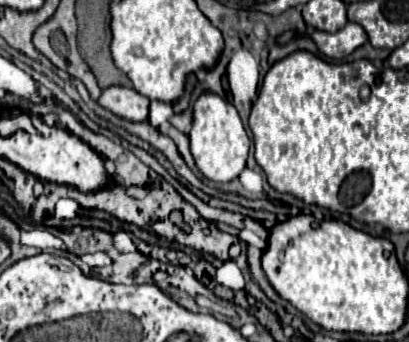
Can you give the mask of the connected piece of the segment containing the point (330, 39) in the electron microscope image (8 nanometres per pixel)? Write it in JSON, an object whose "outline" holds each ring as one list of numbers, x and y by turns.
{"outline":[[348,22,342,30,334,32,334,34,316,30,316,32,310,32,310,36,316,42,316,46,320,48,320,52,334,60,350,56,356,48,360,48,368,40,366,30,362,26,358,26,356,22]]}

